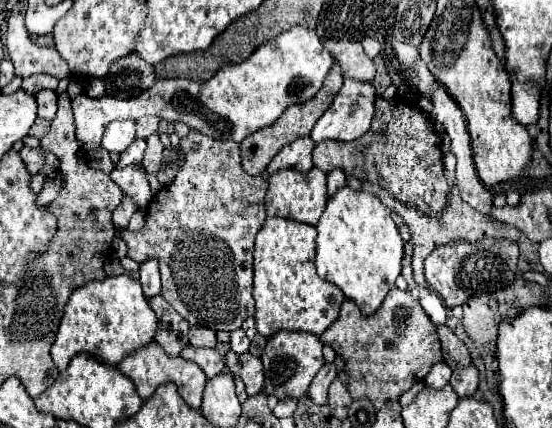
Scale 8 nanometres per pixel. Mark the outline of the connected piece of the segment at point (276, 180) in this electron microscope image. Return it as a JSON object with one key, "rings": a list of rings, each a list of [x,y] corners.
{"rings":[[[313,167],[309,173],[295,173],[293,169],[277,171],[269,177],[269,189],[265,197],[265,209],[269,217],[285,217],[299,223],[315,225],[327,203],[327,181],[325,173]]]}

